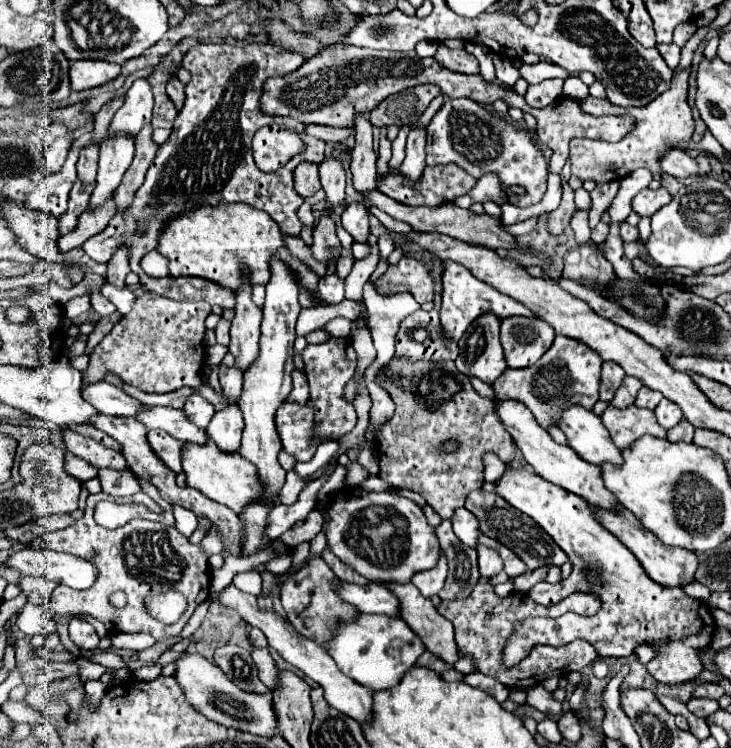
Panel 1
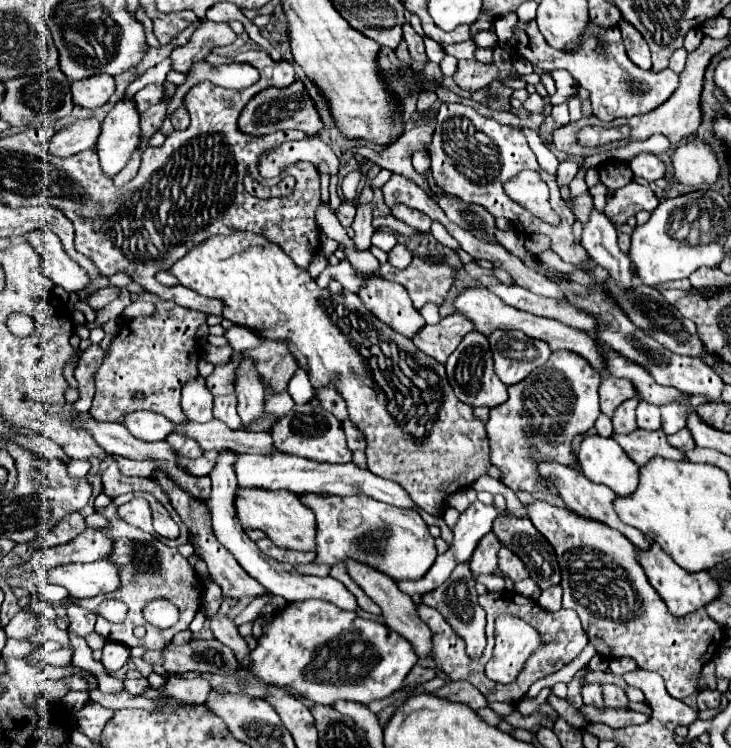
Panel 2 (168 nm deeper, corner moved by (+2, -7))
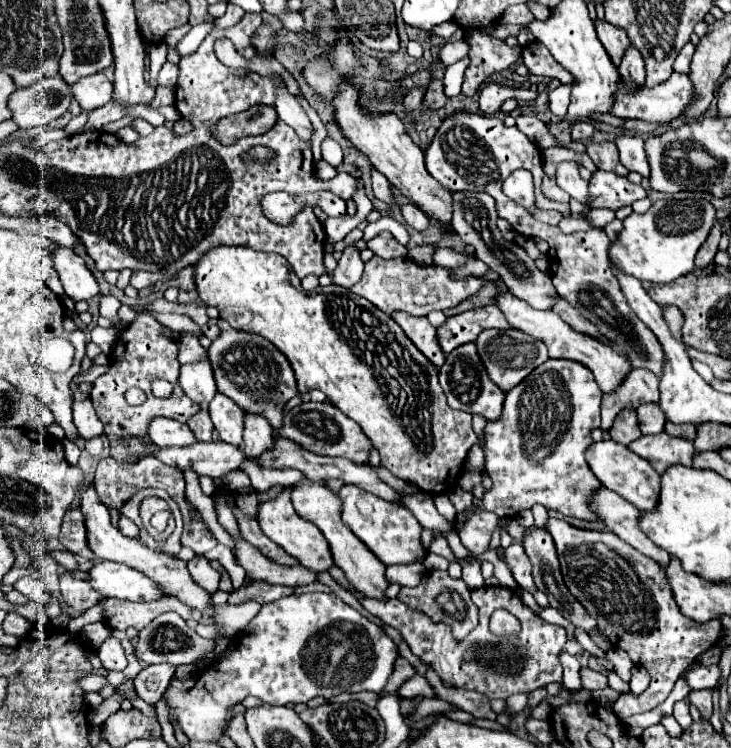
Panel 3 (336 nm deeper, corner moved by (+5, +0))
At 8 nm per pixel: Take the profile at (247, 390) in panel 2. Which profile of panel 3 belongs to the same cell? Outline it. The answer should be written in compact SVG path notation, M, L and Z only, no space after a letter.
M246 413L242 443L242 451L246 453L246 457L254 459L270 447L272 447L272 425L260 413Z

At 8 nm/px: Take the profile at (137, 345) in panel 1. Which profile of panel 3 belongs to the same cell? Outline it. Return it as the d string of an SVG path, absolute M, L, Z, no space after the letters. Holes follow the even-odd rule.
M138 313L136 319L120 331L118 341L110 353L110 369L98 377L92 385L92 393L90 399L94 403L96 415L100 417L100 421L104 423L104 433L110 439L110 457L114 457L120 463L130 463L130 455L124 451L124 447L118 443L118 437L128 437L128 435L136 435L136 437L148 437L146 429L152 417L170 417L182 423L188 423L190 417L194 417L194 413L198 413L198 405L194 405L188 397L182 397L182 391L178 387L174 387L170 397L156 397L152 393L152 381L156 379L166 379L170 383L176 385L178 381L178 373L180 373L180 363L178 363L178 343L170 337L164 335L164 325L160 321L156 321L152 315L148 313ZM130 387L140 387L148 399L142 405L130 407L124 401L124 393Z

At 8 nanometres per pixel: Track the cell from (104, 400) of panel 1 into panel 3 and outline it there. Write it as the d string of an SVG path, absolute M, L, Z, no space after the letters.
M156 417L154 421L150 421L148 433L150 433L148 437L156 445L192 445L192 443L196 443L196 439L186 423L178 423L168 417L166 419Z

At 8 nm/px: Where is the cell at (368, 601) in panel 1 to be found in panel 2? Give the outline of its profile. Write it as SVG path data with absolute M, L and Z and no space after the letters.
M219 452L217 460L217 468L213 470L213 488L211 488L211 496L205 502L207 508L211 510L211 522L213 522L213 534L217 536L217 540L235 556L235 560L239 562L239 566L251 576L255 578L259 584L263 584L271 594L285 598L287 602L297 602L297 600L307 600L307 598L317 598L317 600L327 600L343 610L355 610L357 608L357 600L353 600L353 594L337 580L333 580L331 576L327 578L317 578L317 576L305 576L299 574L293 566L289 564L281 564L269 556L265 556L257 544L245 534L245 530L241 528L241 522L237 520L237 510L235 510L235 498L237 498L237 480L235 480L235 472L233 472L233 452Z

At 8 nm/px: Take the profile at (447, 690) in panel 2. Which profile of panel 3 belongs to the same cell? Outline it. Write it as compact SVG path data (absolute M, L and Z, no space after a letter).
M414 675L410 677L406 683L402 683L402 687L398 689L398 695L404 699L412 699L412 697L428 697L428 699L438 699L434 687L426 681L426 677L422 675Z

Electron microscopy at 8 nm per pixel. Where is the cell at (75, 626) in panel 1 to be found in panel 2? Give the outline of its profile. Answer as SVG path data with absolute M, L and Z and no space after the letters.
M69 598L69 606L67 606L67 616L69 616L69 630L75 632L77 636L85 638L93 626L95 626L95 614L89 610L83 610L81 606L77 606L73 602L73 598Z

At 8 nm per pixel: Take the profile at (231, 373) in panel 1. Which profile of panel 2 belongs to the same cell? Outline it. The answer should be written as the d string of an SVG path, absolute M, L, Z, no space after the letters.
M217 396L215 398L215 408L213 408L213 416L221 422L225 422L231 430L239 430L241 428L241 420L237 414L237 396Z

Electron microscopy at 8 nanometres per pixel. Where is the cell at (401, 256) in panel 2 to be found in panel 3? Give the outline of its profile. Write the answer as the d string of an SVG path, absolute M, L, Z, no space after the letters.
M380 233L378 237L374 237L368 243L368 249L372 249L378 257L382 259L394 259L394 257L406 257L408 249L404 245L400 245L390 233Z

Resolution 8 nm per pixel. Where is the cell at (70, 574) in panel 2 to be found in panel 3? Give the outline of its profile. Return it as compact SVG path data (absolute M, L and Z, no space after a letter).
M98 561L88 571L86 581L92 585L94 591L126 601L150 601L164 595L164 591L154 581L144 577L136 569L118 565L114 561Z

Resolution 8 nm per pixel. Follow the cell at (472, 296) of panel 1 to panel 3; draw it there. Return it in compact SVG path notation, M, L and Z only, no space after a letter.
M510 291L498 293L494 297L494 305L498 305L498 309L502 309L506 321L514 329L520 329L520 331L524 331L524 333L528 333L536 339L542 339L548 347L550 357L572 359L572 361L578 361L578 363L586 365L594 373L596 383L604 393L614 391L618 387L618 383L626 377L626 373L632 369L628 359L622 357L614 347L606 345L604 341L598 341L596 337L586 337L586 333L578 333L576 329L570 329L570 325L566 325L554 311L538 311L538 309L530 307L526 301L514 297Z

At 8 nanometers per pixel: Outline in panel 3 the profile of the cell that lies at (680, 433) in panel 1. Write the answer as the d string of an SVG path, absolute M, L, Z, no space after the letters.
M666 423L666 429L664 429L668 435L672 437L682 437L682 439L688 439L688 441L694 441L696 437L696 427L690 425L690 423L682 423L682 425L676 425L676 423Z

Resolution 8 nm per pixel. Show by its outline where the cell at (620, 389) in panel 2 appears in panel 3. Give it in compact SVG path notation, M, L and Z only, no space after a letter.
M632 369L624 381L620 383L614 393L604 393L602 397L602 429L610 429L614 423L614 417L630 407L636 409L642 403L658 403L658 377L646 369Z

